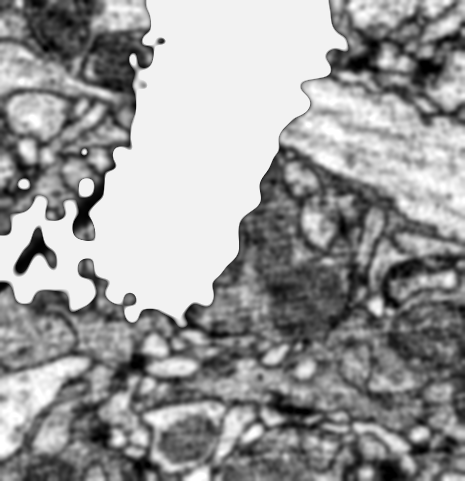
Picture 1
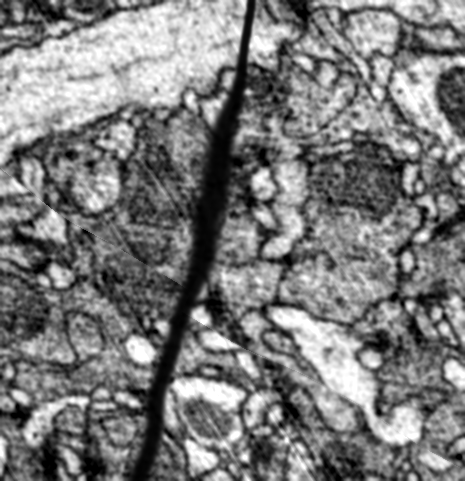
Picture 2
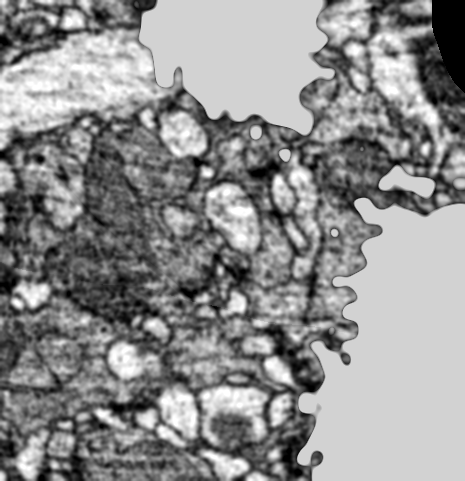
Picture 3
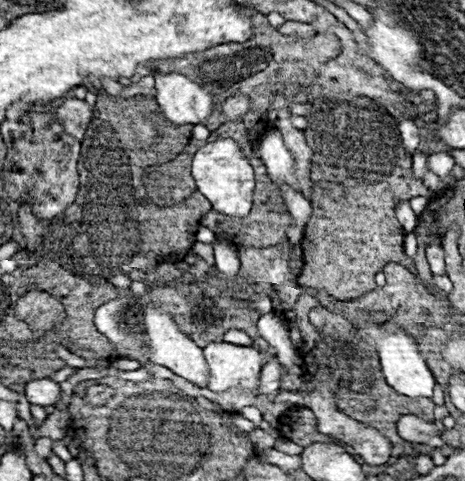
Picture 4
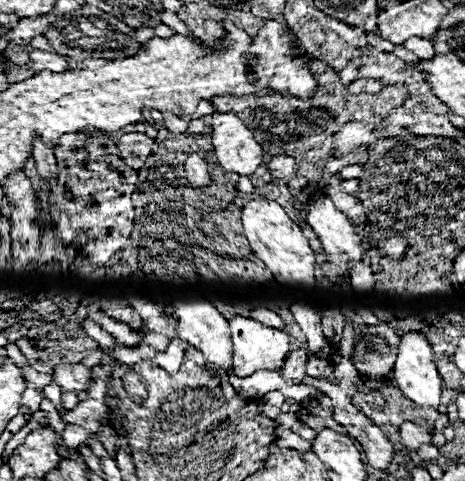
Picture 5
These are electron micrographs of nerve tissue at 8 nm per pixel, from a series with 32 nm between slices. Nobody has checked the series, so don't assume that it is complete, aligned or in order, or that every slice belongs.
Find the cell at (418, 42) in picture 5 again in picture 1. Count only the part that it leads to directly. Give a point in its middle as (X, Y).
(26, 148)

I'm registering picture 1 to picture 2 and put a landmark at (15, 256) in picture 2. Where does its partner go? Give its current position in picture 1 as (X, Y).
(413, 286)

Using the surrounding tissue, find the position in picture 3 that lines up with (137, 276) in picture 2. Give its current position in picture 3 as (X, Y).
(82, 271)

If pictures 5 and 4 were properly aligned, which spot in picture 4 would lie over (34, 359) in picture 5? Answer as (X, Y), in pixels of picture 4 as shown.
(5, 376)

